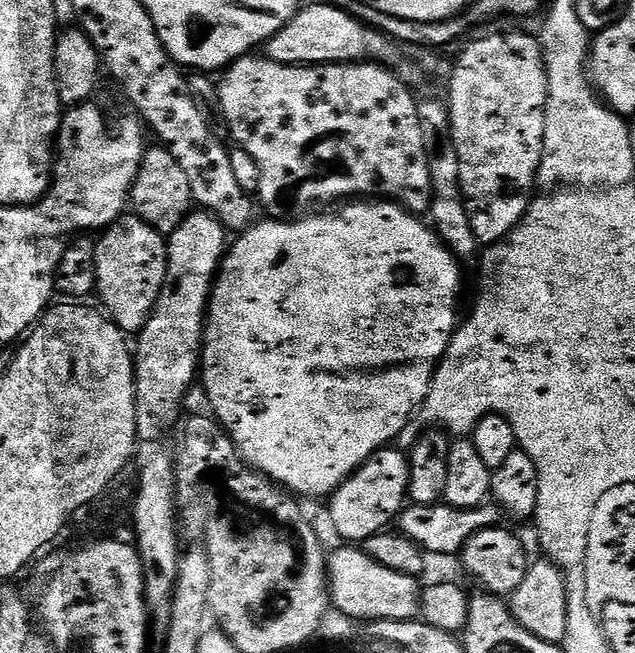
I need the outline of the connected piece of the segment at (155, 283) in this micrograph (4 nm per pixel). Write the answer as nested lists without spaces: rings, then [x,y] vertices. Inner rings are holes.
[[[125,214],[116,220],[96,240],[96,292],[104,305],[103,311],[112,323],[125,334],[139,334],[152,317],[152,310],[160,300],[160,292],[168,280],[168,245],[165,237],[135,214]]]

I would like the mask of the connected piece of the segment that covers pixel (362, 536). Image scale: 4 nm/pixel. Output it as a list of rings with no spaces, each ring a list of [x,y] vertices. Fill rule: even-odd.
[[[395,448],[380,449],[354,472],[348,479],[344,480],[337,488],[331,498],[330,503],[330,520],[337,534],[346,539],[350,544],[362,544],[367,539],[385,531],[391,521],[392,523],[399,517],[403,511],[408,498],[409,478],[411,476],[411,463],[409,457],[404,455]]]

